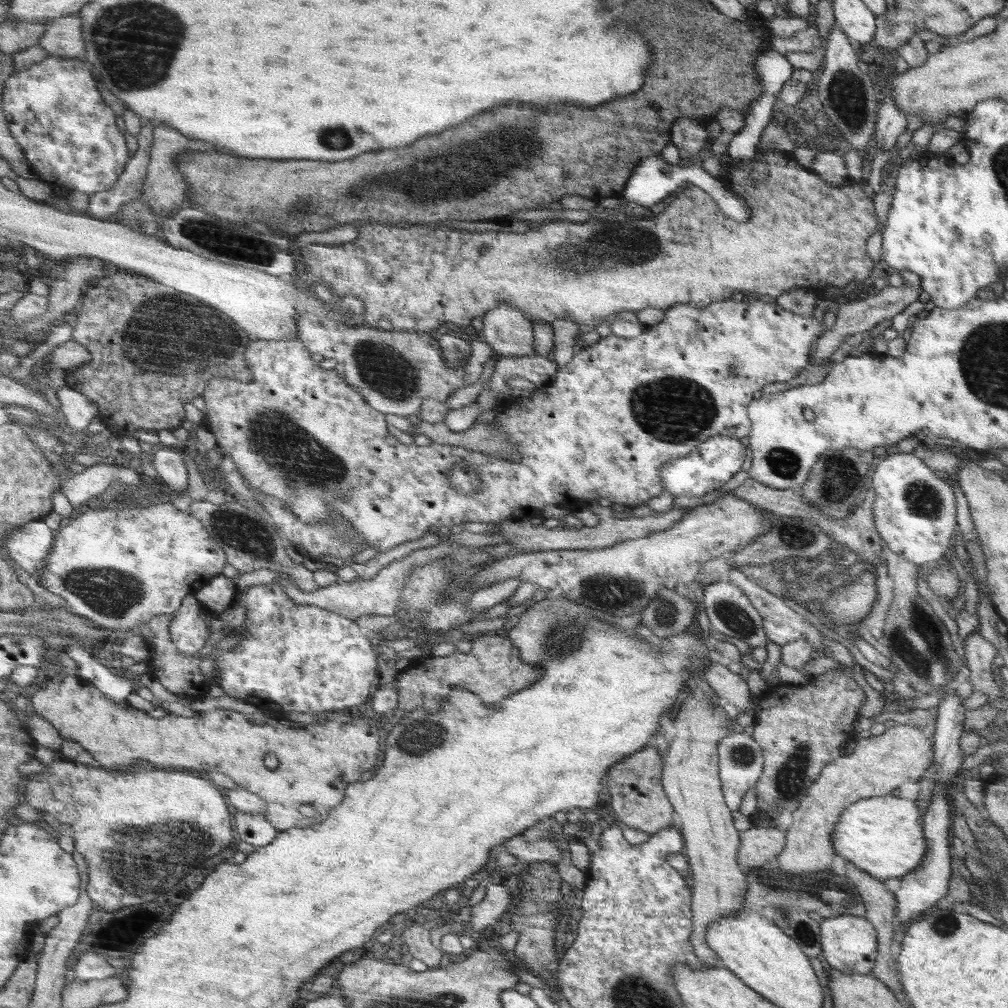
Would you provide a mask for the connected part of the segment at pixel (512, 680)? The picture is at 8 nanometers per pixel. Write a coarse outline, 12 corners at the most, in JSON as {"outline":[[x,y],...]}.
{"outline":[[502,632],[400,666],[402,714],[436,712],[450,688],[484,704],[542,676]]}

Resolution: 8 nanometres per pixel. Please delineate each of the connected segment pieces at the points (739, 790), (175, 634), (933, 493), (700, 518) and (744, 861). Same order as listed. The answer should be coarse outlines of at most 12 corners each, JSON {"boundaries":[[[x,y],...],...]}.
{"boundaries":[[[746,733],[719,743],[719,779],[738,811],[764,767],[763,747]],[[194,594],[184,599],[171,624],[180,652],[199,654],[210,627],[207,608]],[[910,452],[872,467],[880,539],[927,568],[956,528],[952,488]],[[732,493],[598,550],[514,552],[456,591],[520,576],[608,616],[772,527]],[[744,825],[738,862],[760,867],[784,848],[784,831]]]}

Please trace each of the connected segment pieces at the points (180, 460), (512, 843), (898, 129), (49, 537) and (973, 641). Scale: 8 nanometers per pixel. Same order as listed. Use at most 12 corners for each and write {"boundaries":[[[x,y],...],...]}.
{"boundaries":[[[186,450],[153,454],[160,481],[171,493],[188,490]],[[516,835],[502,849],[530,864],[562,858],[556,841]],[[886,93],[874,146],[892,150],[906,131],[906,114]],[[44,519],[3,540],[39,582],[57,533]],[[980,632],[963,644],[968,660],[966,679],[974,691],[1000,698],[1000,684],[991,665],[997,646]]]}

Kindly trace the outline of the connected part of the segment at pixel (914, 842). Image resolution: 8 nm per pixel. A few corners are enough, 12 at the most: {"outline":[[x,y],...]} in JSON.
{"outline":[[873,796],[835,824],[839,860],[884,882],[920,866],[914,801]]}

